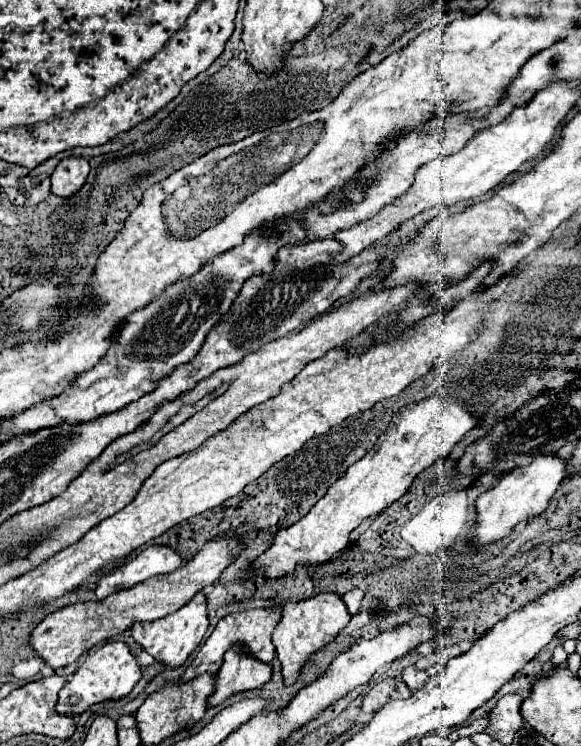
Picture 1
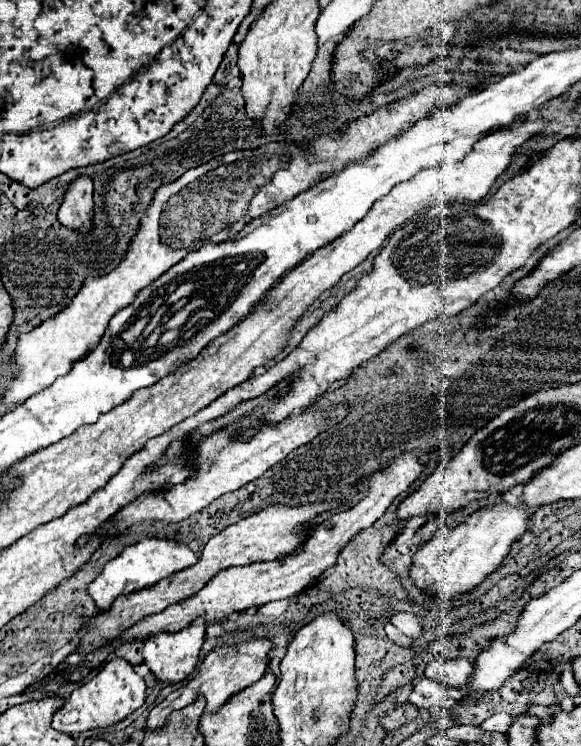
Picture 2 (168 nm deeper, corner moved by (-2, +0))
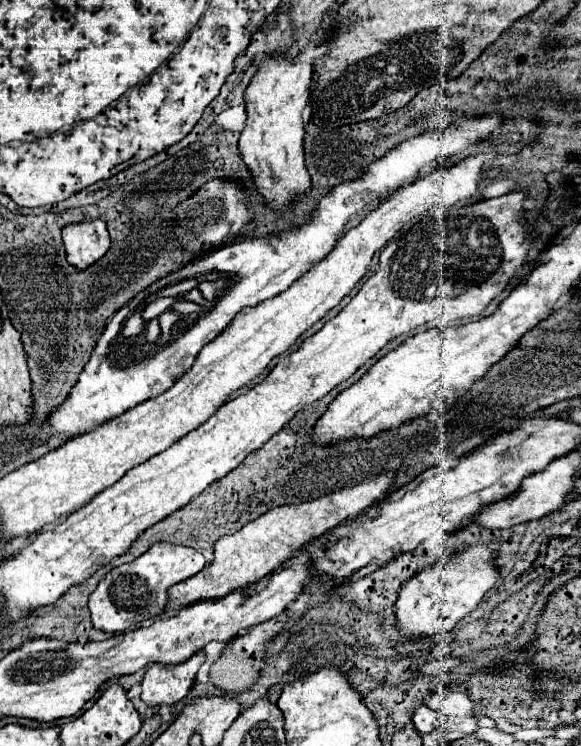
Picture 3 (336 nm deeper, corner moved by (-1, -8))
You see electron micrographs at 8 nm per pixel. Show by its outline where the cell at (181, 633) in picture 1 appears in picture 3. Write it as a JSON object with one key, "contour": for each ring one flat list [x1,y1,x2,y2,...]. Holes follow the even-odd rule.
{"contour":[[199,651,191,659,179,665,153,663,147,667,145,679,141,683,141,701,147,707,175,705,179,703,195,683,195,675,205,661,205,653]]}

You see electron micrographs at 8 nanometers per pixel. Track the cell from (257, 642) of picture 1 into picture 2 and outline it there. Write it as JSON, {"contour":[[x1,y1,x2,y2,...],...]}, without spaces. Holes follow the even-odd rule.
{"contour":[[254,637,250,641,242,641,242,643,234,643,234,645,220,645,220,647,212,649,204,657,204,661,200,663,198,673,194,675,194,679,186,681,182,687,178,687,176,691,172,691,160,705,154,705,150,709,144,729,156,729,156,727,160,727,174,709,186,707,200,693,206,697,206,709,208,711,216,711,234,693,238,693,240,689,252,685,254,681,258,681,266,673,266,669,268,669,268,653,270,651,272,651,272,639,268,639,268,637]]}

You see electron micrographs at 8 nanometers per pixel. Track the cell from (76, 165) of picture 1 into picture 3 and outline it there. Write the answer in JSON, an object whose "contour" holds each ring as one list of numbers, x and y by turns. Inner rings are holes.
{"contour":[[93,219,67,225,63,229,63,243,67,261,83,271,107,253,107,249,111,247,111,237,107,225,101,219]]}

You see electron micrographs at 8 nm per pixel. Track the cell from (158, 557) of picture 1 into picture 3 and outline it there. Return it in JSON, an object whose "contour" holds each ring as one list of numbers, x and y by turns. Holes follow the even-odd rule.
{"contour":[[155,543,147,553,131,563,111,569,89,595,89,609,93,627,105,633,123,633,139,627,141,623,161,615,169,603,167,589,197,575,207,565,205,557,189,547,173,543]]}

